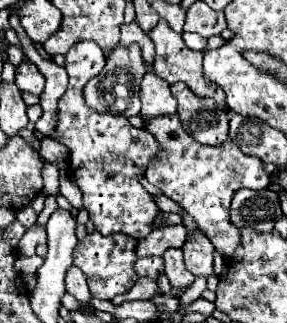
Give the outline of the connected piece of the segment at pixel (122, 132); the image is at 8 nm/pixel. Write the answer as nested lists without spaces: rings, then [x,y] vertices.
[[[77,42],[65,56],[69,74],[67,92],[57,104],[57,128],[51,138],[67,146],[69,172],[83,192],[83,208],[87,208],[97,232],[123,232],[133,238],[147,236],[155,218],[161,214],[155,198],[143,188],[141,178],[145,168],[157,158],[157,138],[145,128],[135,128],[125,116],[101,114],[83,102],[83,86],[105,66],[105,54],[95,42]]]

